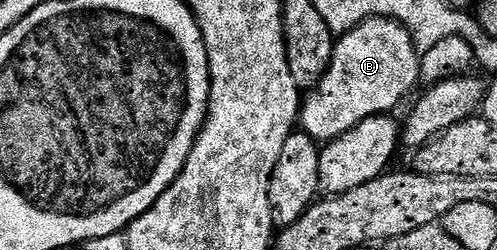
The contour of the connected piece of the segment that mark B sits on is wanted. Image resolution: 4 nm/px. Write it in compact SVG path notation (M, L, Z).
M385 16L364 20L357 28L350 29L337 39L326 74L319 84L303 97L299 127L311 140L327 142L337 140L342 134L354 130L354 126L366 122L366 118L395 113L395 108L415 90L416 84L421 83L420 58L421 53L417 52L410 34L398 21L388 20Z

